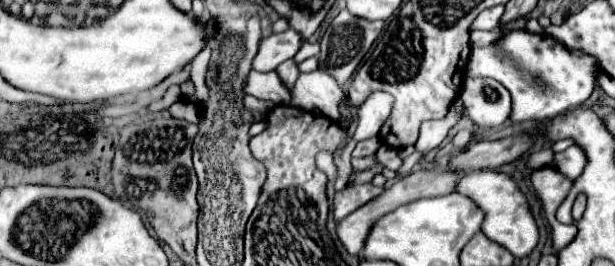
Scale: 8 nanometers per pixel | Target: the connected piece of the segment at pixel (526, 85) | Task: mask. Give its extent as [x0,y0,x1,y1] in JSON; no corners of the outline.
[467,31,597,123]

